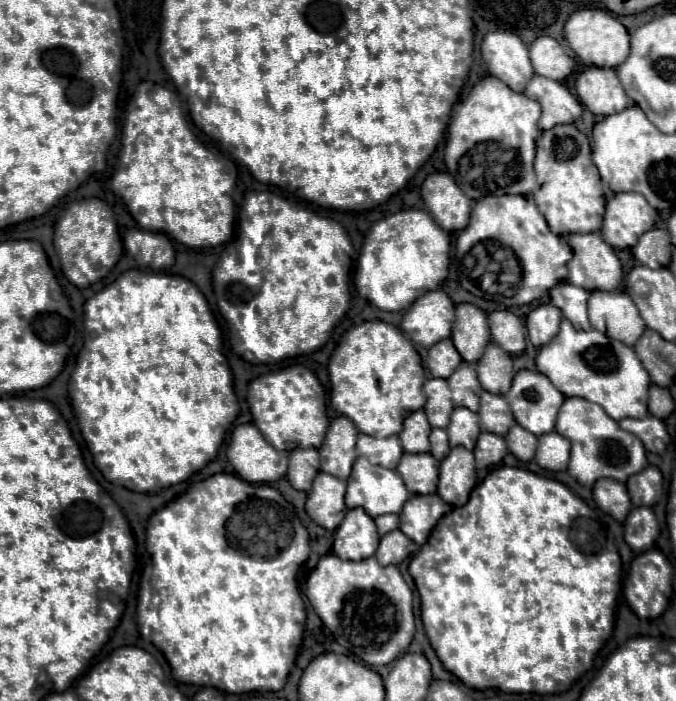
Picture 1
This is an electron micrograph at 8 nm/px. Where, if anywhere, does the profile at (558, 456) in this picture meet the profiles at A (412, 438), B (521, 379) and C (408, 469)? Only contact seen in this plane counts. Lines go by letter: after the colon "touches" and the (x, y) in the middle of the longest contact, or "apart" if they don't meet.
A: apart
B: touches (545, 433)
C: apart

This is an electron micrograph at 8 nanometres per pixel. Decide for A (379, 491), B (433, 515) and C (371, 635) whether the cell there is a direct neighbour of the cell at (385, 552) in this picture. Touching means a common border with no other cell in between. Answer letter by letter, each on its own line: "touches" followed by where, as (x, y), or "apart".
A: apart
B: touches (409, 537)
C: touches (384, 565)

